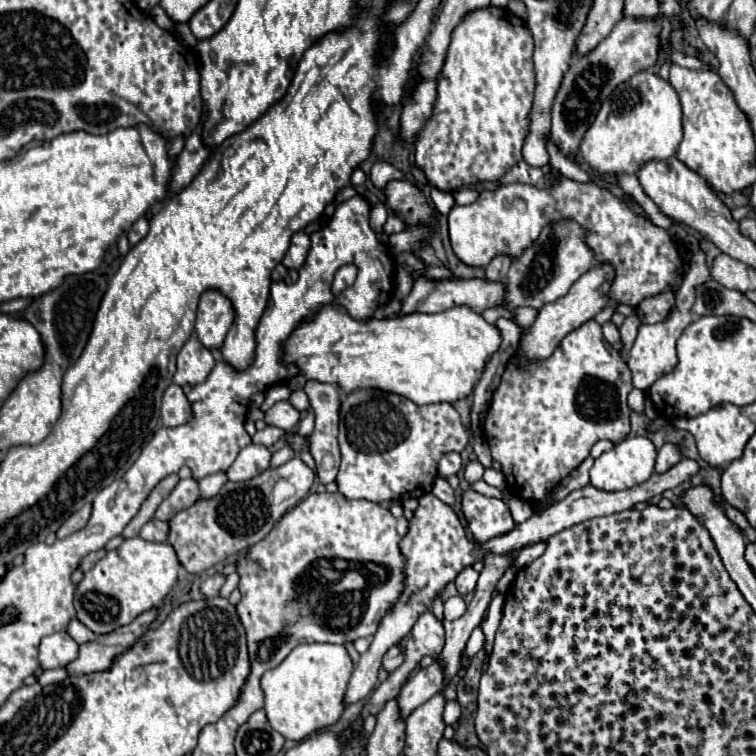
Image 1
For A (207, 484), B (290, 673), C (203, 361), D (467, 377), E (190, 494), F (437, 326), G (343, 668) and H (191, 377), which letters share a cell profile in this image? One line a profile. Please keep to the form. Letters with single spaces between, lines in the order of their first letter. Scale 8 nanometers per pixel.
A
B G
C H
D F
E

